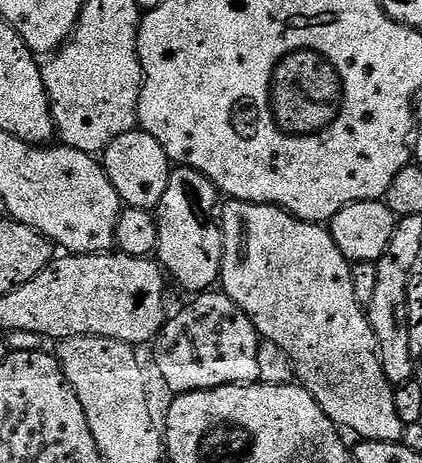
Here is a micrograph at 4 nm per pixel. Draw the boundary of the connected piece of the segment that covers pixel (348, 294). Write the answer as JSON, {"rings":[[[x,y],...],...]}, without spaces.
{"rings":[[[233,199],[227,200],[221,206],[220,224],[222,227],[221,292],[227,293],[232,299],[232,303],[236,303],[236,307],[240,307],[240,311],[244,311],[244,315],[248,315],[248,319],[252,319],[261,340],[278,344],[288,355],[288,359],[292,359],[297,384],[307,389],[312,395],[312,399],[316,399],[316,403],[320,403],[324,415],[331,417],[334,424],[343,430],[351,429],[356,435],[355,438],[363,441],[401,442],[404,426],[400,415],[396,415],[395,386],[391,385],[384,375],[384,367],[378,358],[378,340],[373,327],[370,326],[370,318],[367,310],[356,299],[356,290],[352,287],[351,262],[346,260],[345,255],[340,251],[340,247],[336,247],[329,228],[322,223],[301,221],[294,214],[288,213],[285,209],[279,207],[279,205],[257,205],[251,201],[235,201]]]}

